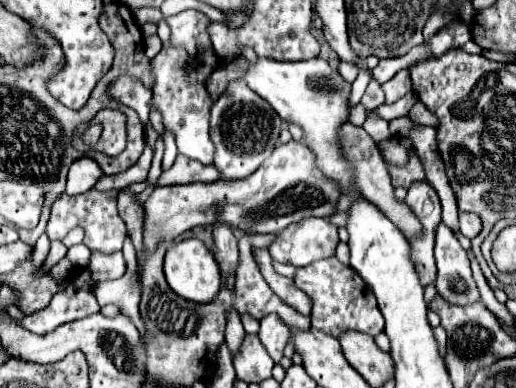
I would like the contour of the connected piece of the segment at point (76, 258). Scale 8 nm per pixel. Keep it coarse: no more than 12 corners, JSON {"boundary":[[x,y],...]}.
{"boundary":[[77,244],[65,256],[73,266],[87,266],[91,252],[87,246]]}

